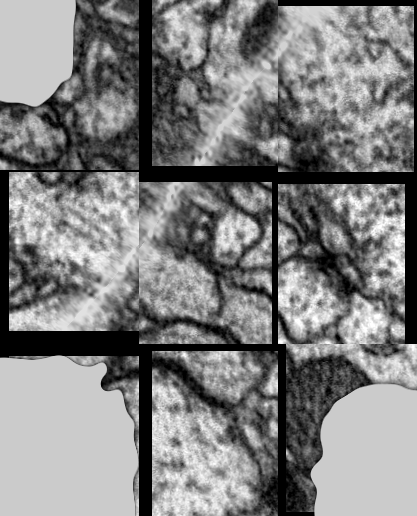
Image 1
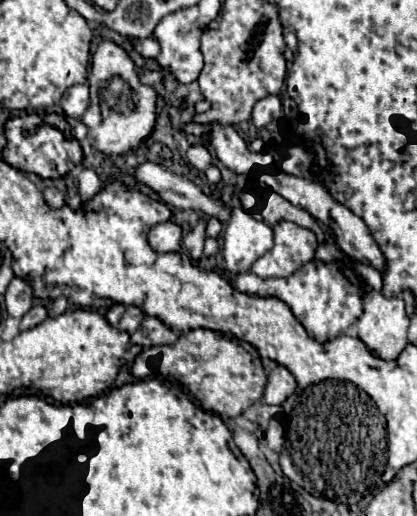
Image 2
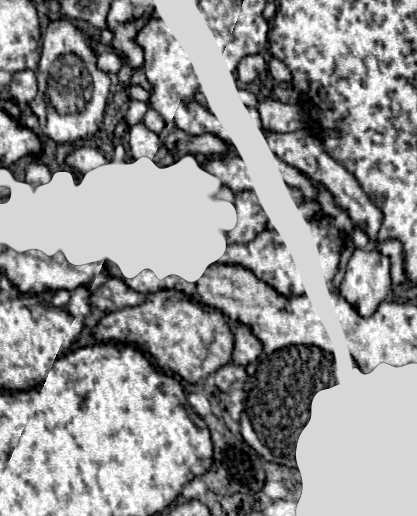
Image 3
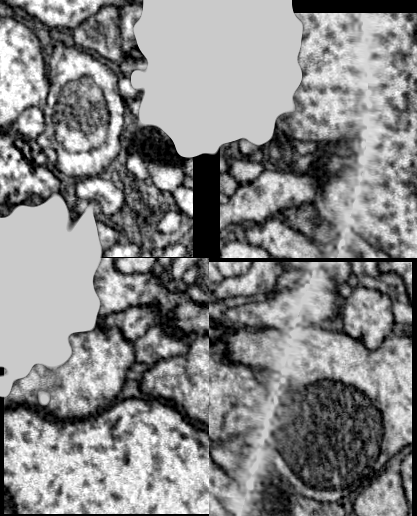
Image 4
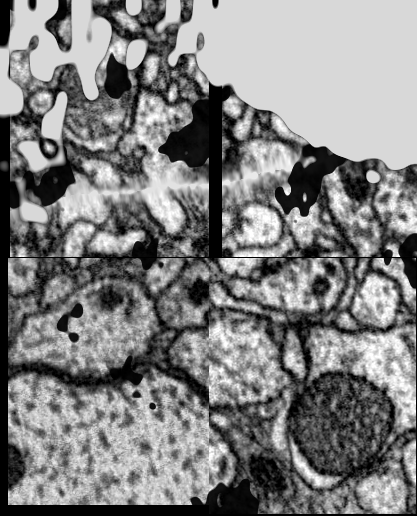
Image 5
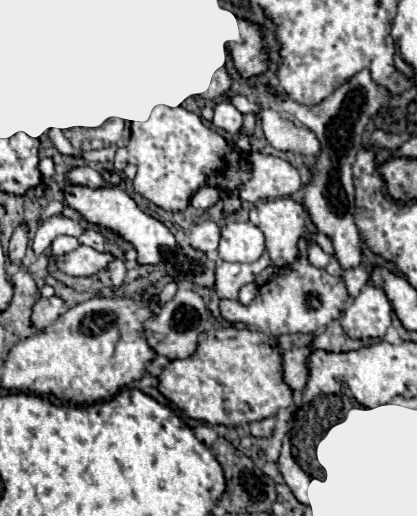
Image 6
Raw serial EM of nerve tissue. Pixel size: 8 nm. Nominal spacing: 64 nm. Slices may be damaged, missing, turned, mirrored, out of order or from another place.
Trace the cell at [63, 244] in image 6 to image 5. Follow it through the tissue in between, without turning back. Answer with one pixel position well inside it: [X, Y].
[77, 237]

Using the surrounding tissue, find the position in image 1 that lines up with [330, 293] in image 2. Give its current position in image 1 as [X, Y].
[310, 291]

